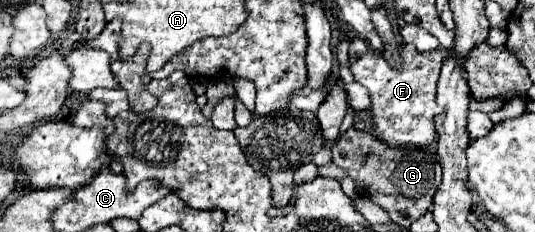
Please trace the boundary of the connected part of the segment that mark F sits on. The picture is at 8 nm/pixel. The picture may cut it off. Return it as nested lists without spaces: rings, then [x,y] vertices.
[[[356,38],[350,44],[350,70],[362,86],[368,88],[372,98],[372,116],[378,138],[390,146],[416,148],[432,144],[436,136],[434,116],[438,114],[436,104],[436,82],[438,82],[442,60],[452,55],[451,50],[416,52],[412,44],[402,46],[402,70],[390,68],[390,64],[378,52],[370,50],[368,44]]]

